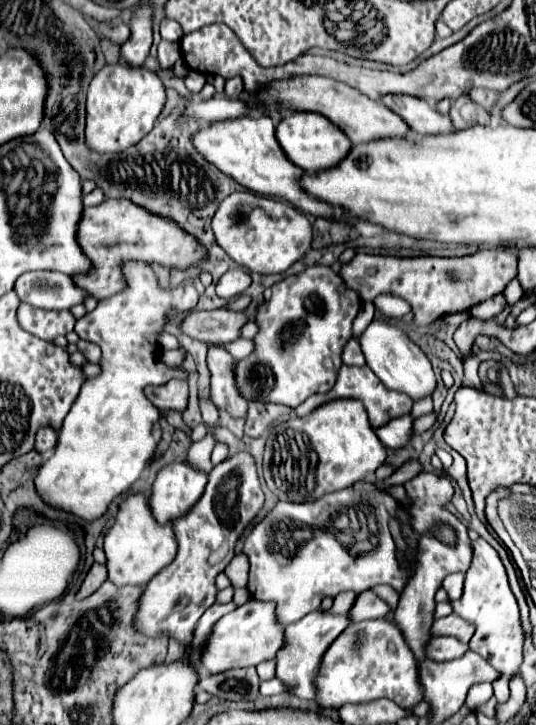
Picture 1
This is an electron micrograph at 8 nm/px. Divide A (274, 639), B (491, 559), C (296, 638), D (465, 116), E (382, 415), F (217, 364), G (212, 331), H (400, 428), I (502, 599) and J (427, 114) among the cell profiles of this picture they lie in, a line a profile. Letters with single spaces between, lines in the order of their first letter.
A
B I
C
D
E
F
G
H
J

